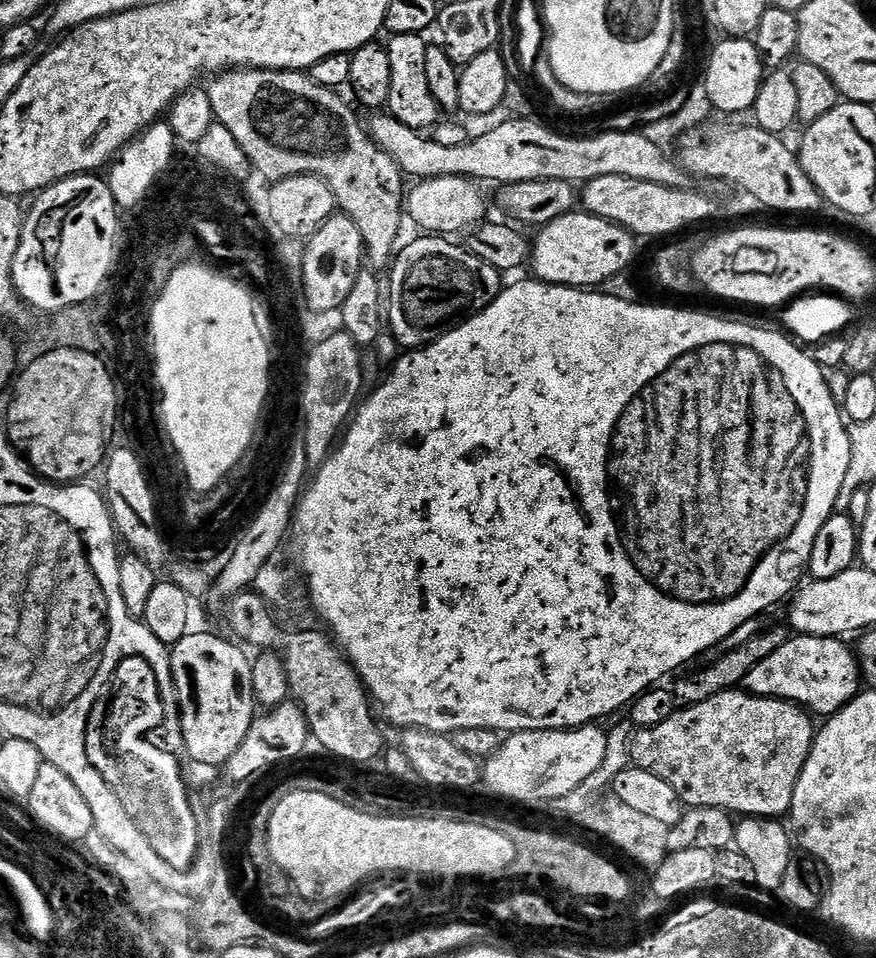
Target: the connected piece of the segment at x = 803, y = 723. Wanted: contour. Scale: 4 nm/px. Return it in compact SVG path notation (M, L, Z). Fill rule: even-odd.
M747 690L719 692L706 702L677 707L666 722L642 728L632 738L632 761L635 767L656 775L678 793L689 809L721 808L740 818L774 820L792 811L794 790L802 770L810 758L816 740L817 725L801 705L791 700L777 700L771 696L753 696Z

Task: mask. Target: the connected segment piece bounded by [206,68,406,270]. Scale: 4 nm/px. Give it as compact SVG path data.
M241 68L217 75L213 80L216 81L210 86L207 85L206 91L209 96L210 106L213 107L215 119L223 128L230 130L230 134L234 134L234 138L238 138L238 146L242 146L249 165L255 171L257 168L268 179L268 182L285 180L291 176L317 176L322 178L322 182L326 182L334 194L337 209L346 213L350 218L354 218L354 222L358 222L358 230L362 230L362 238L364 239L367 263L376 270L381 270L380 268L387 269L394 259L394 253L397 251L398 243L396 244L396 239L400 236L400 227L403 226L404 220L406 224L406 184L404 188L406 177L401 172L400 167L394 162L394 158L390 158L390 154L380 148L376 141L372 139L371 131L365 125L364 128L360 125L360 120L356 117L355 110L340 97L341 93L330 88L323 88L318 82L312 80L311 75L307 71L275 72L269 68Z

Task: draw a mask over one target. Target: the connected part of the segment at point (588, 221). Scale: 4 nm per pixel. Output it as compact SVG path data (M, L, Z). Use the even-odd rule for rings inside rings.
M573 210L564 216L554 218L543 225L540 232L534 236L534 243L530 248L530 268L533 268L535 279L545 280L548 284L561 284L571 288L595 289L606 282L614 274L631 269L632 259L636 256L637 237L627 232L620 224L610 222L606 218L598 218L594 214L583 210Z

